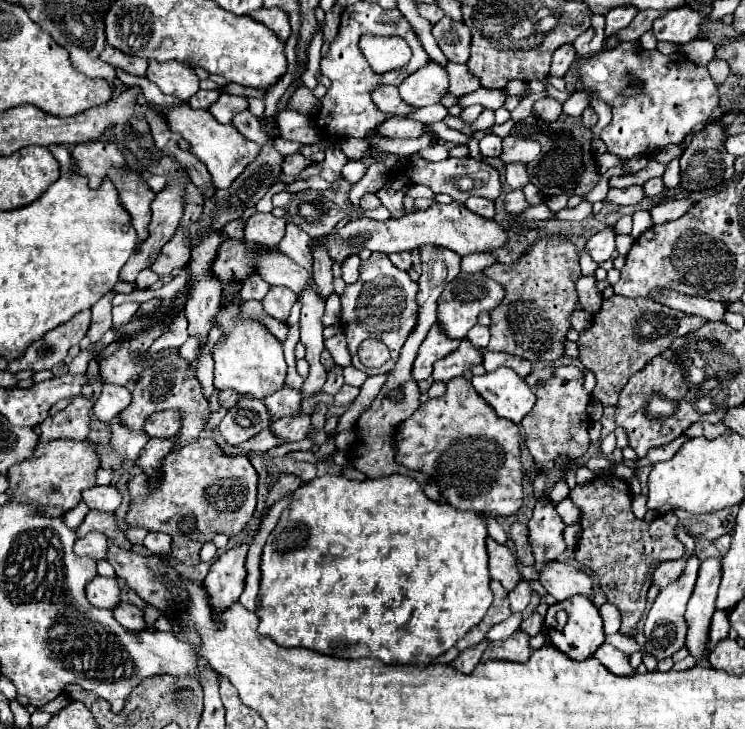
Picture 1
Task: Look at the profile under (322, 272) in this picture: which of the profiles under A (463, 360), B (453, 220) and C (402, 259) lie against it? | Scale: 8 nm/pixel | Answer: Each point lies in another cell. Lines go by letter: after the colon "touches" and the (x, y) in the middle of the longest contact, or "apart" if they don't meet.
A: apart
B: touches (327, 252)
C: apart

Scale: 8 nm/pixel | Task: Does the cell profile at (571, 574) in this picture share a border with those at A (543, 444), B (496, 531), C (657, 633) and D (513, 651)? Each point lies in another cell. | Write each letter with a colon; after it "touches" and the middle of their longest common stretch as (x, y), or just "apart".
A: apart
B: apart
C: apart
D: apart

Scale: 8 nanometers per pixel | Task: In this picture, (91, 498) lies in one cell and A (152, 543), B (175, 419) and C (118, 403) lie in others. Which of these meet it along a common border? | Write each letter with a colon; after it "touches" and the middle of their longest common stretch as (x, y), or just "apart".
A: apart
B: apart
C: apart

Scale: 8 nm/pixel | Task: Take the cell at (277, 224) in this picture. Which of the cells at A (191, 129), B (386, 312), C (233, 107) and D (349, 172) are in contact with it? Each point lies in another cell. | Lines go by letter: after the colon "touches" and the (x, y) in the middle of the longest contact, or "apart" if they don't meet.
A: apart
B: apart
C: apart
D: apart

